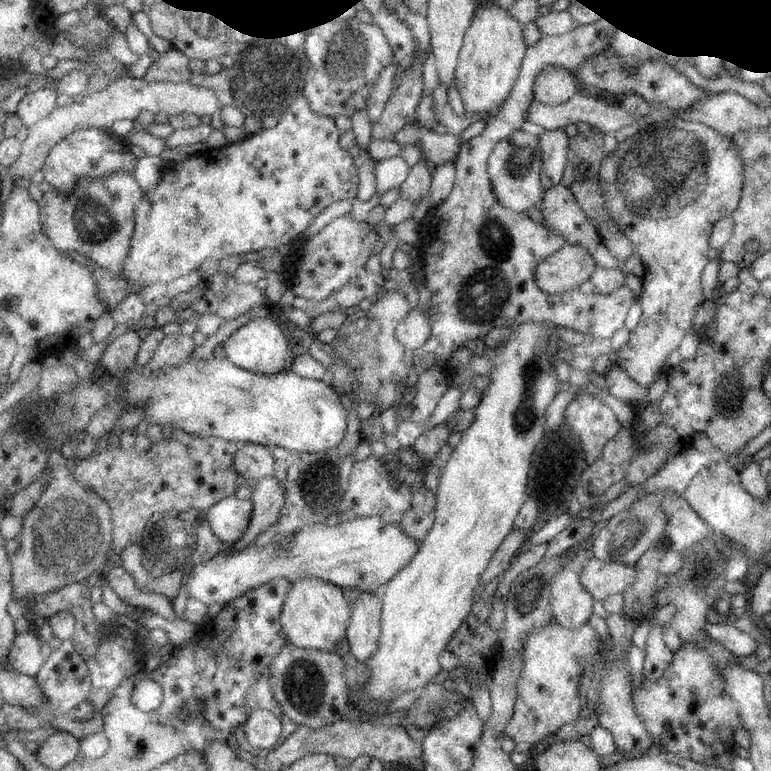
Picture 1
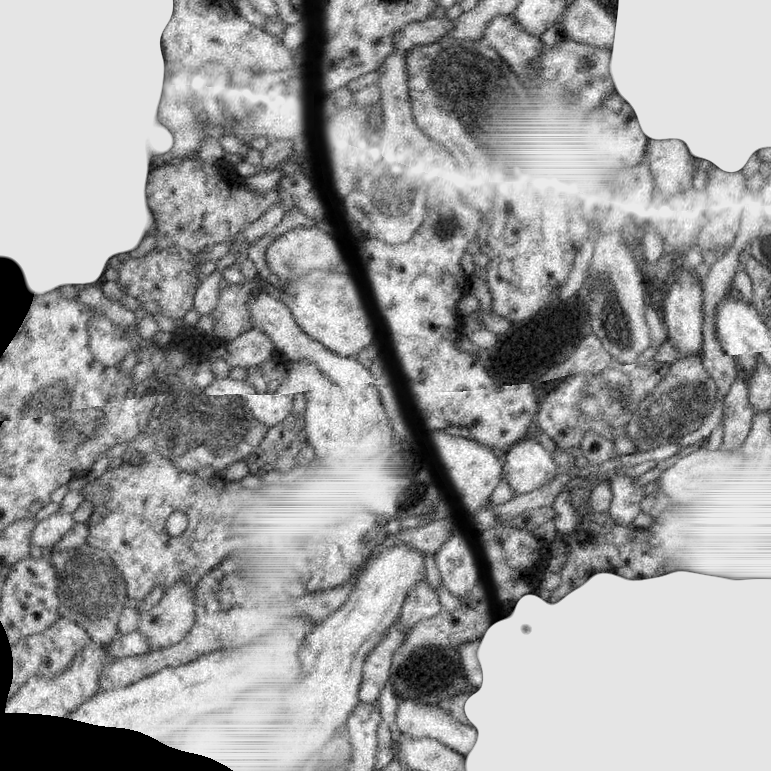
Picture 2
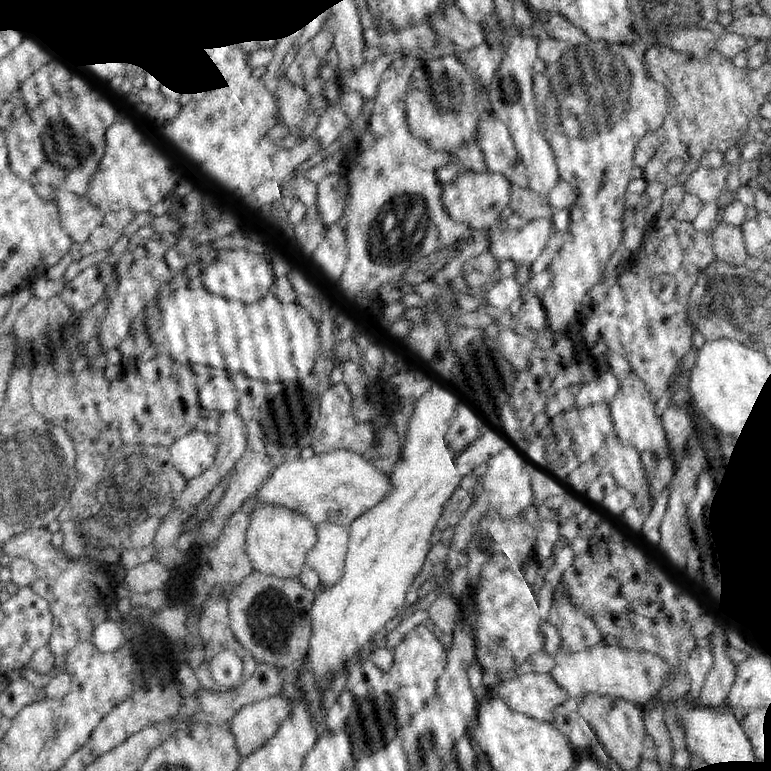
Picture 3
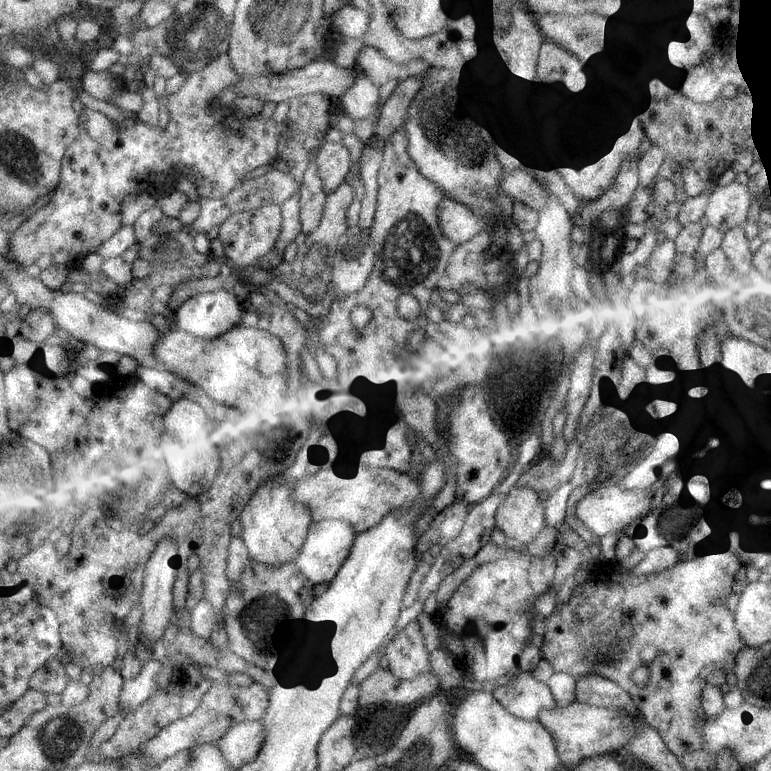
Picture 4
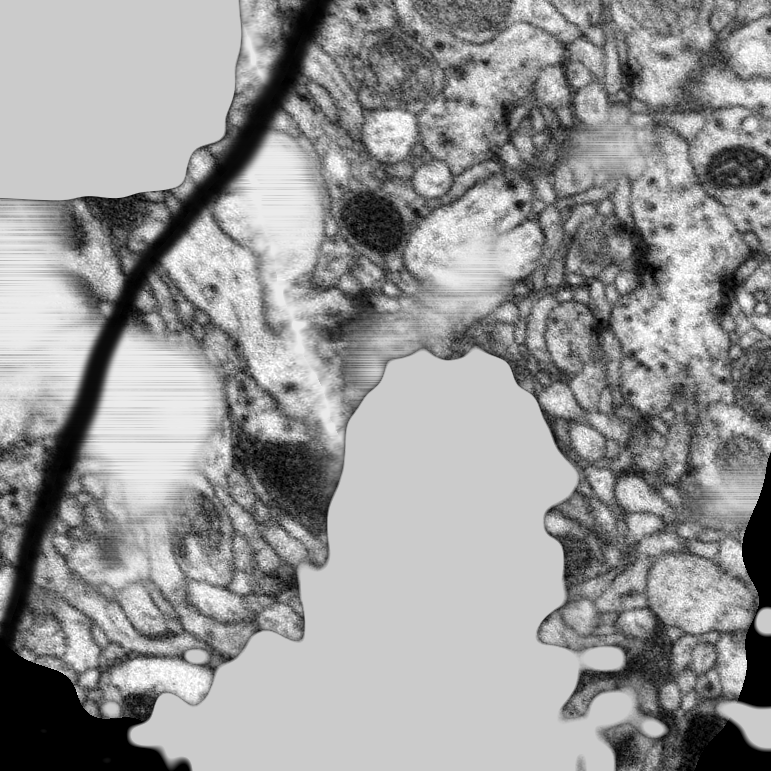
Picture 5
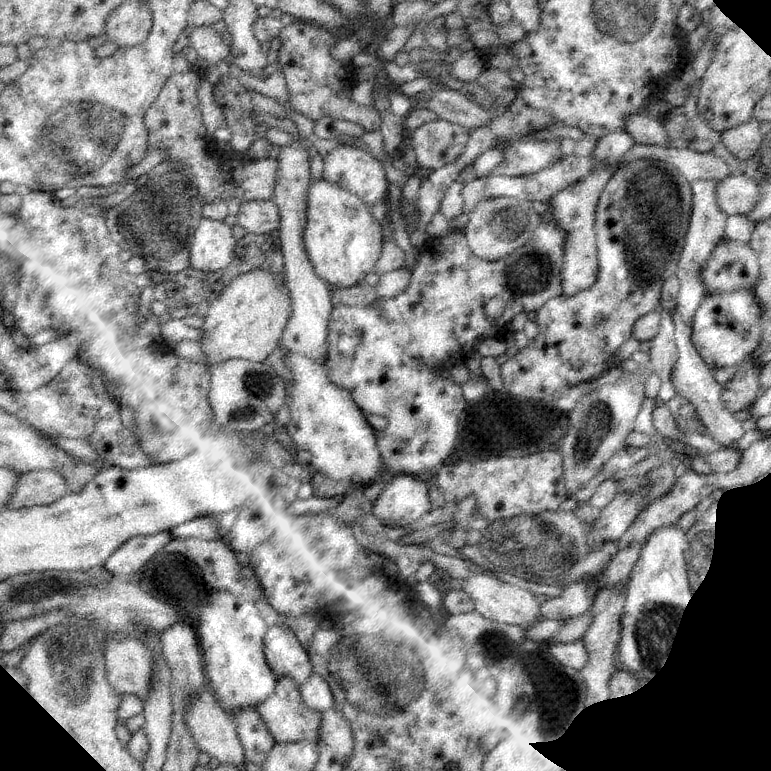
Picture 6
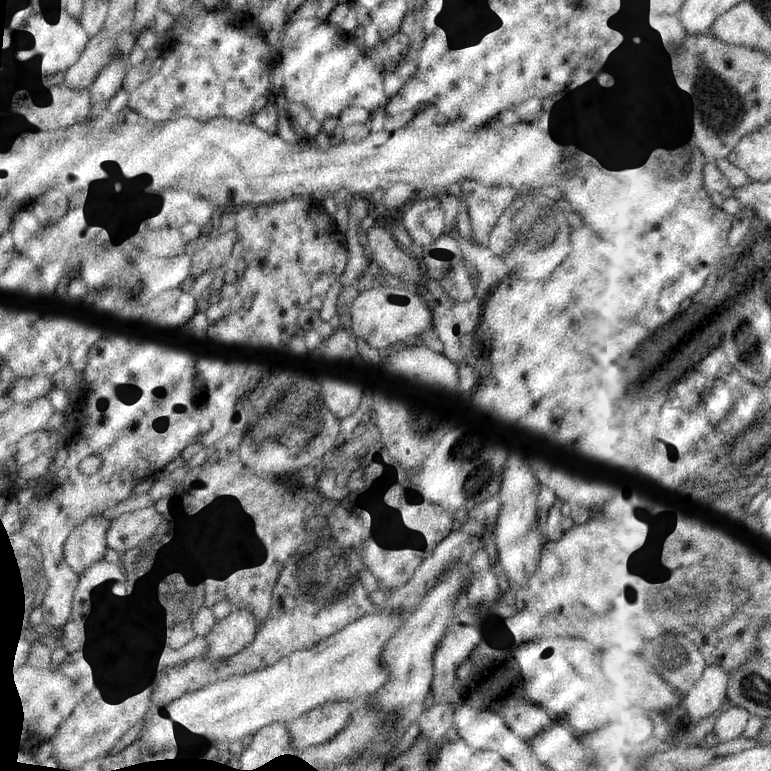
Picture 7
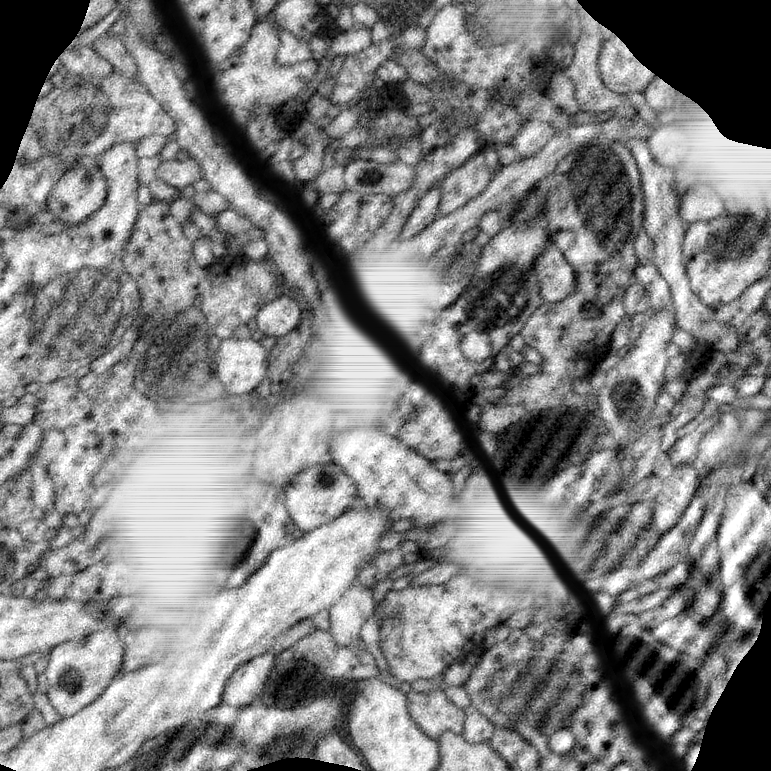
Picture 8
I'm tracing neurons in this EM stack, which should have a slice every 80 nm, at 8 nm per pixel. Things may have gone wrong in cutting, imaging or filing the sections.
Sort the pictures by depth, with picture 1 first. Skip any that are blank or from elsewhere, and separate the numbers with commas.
1, 3, 5, 4, 8, 6, 2, 7

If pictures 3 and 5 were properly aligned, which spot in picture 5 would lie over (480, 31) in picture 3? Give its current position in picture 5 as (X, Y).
(601, 617)

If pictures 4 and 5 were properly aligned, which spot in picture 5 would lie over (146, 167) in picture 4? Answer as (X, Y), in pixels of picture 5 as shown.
(675, 275)

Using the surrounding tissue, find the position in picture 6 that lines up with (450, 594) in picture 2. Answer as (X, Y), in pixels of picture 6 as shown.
(239, 534)

